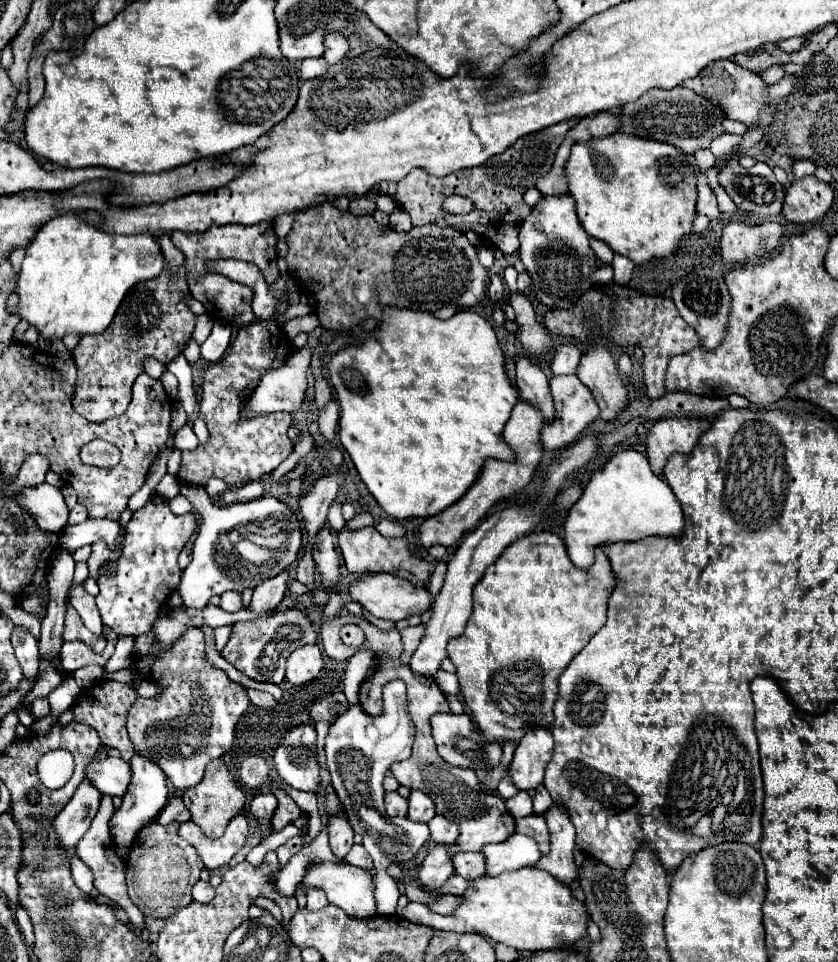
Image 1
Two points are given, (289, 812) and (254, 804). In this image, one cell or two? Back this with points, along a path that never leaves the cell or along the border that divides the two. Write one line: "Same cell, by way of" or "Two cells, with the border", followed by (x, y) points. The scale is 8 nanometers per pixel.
Two cells, with the border (271, 787), (271, 791), (278, 801), (278, 809), (273, 815), (270, 822), (271, 825)

